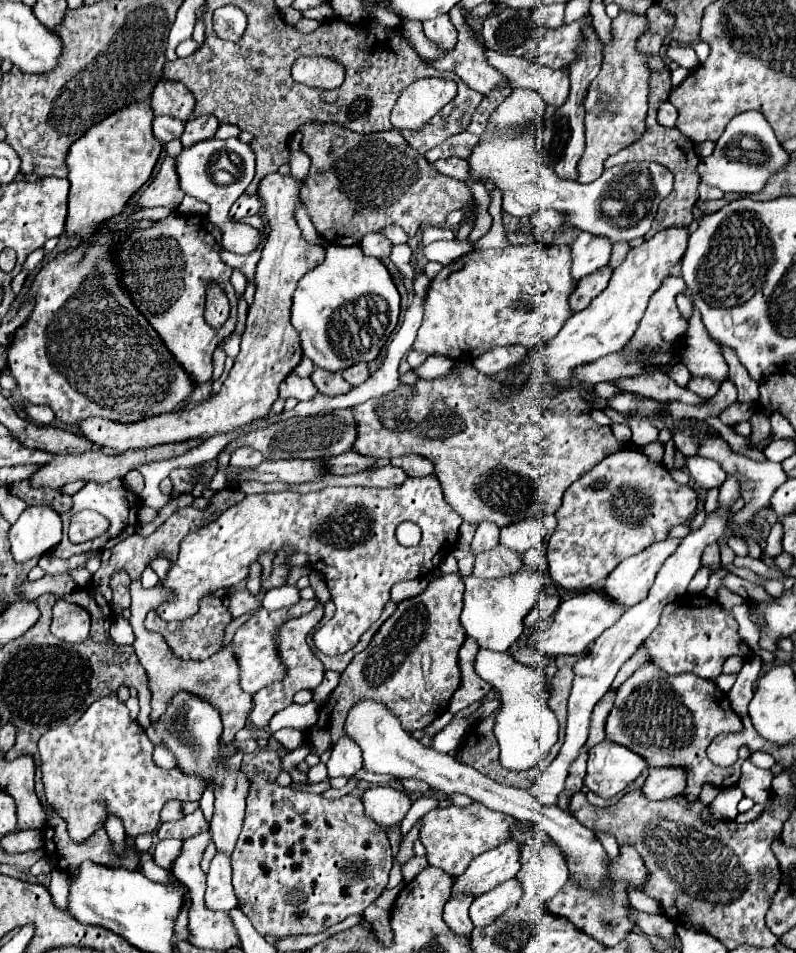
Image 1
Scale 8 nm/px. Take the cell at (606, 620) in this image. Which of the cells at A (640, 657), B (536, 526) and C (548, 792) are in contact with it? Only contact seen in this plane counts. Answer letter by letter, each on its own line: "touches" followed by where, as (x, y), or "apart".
A: apart
B: apart
C: touches (609, 626)

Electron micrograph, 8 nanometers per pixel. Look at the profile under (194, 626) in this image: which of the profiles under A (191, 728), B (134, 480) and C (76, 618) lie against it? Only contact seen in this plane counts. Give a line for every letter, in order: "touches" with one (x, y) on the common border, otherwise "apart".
A: apart
B: apart
C: apart

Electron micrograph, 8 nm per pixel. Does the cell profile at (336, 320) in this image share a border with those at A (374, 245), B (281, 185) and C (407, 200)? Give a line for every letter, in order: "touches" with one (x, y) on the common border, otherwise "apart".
A: touches (368, 255)
B: touches (291, 303)
C: touches (343, 245)

